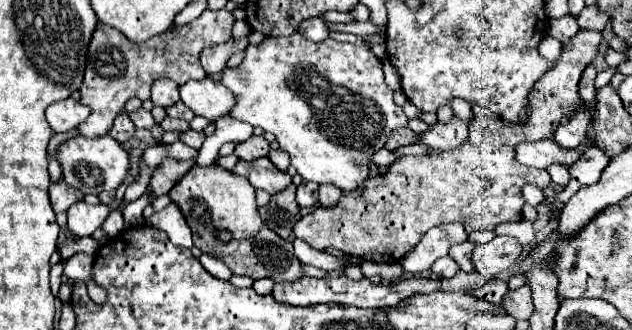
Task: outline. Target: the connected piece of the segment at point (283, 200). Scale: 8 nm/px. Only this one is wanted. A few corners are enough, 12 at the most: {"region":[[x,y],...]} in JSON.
{"region":[[290,184],[260,208],[262,222],[282,238],[300,218]]}

